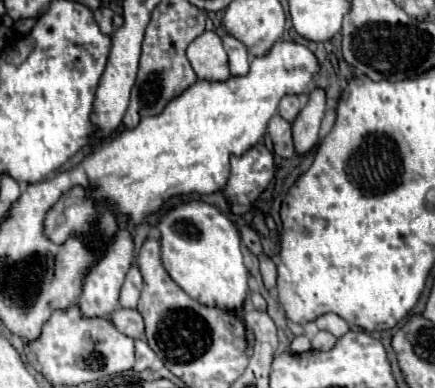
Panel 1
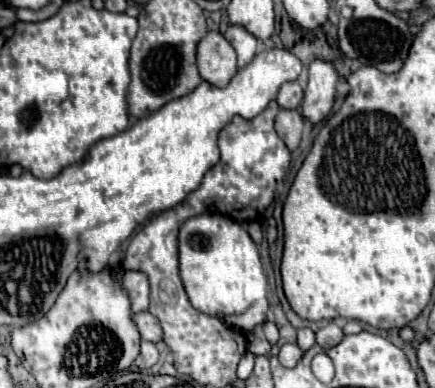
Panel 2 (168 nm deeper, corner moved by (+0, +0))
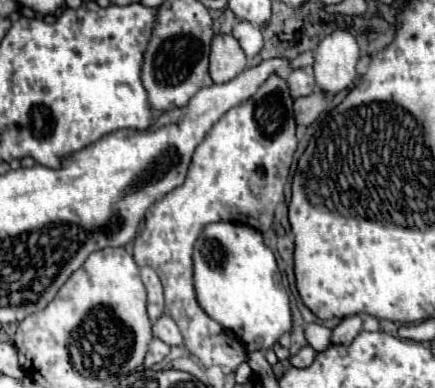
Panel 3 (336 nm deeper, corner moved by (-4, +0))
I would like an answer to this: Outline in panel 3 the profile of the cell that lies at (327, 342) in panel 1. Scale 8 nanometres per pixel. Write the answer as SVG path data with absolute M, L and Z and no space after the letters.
M360 315L346 317L346 319L342 319L334 327L334 331L332 331L332 343L334 345L350 345L360 331L362 331L362 319L360 319Z

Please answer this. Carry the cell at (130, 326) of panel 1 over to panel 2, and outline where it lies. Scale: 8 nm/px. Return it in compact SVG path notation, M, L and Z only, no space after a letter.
M148 311L134 313L134 315L132 315L132 321L136 323L138 333L140 333L140 337L142 337L142 339L152 341L152 343L156 343L156 341L160 341L160 339L162 339L162 329L160 329L160 325L158 325L156 317L152 317Z

